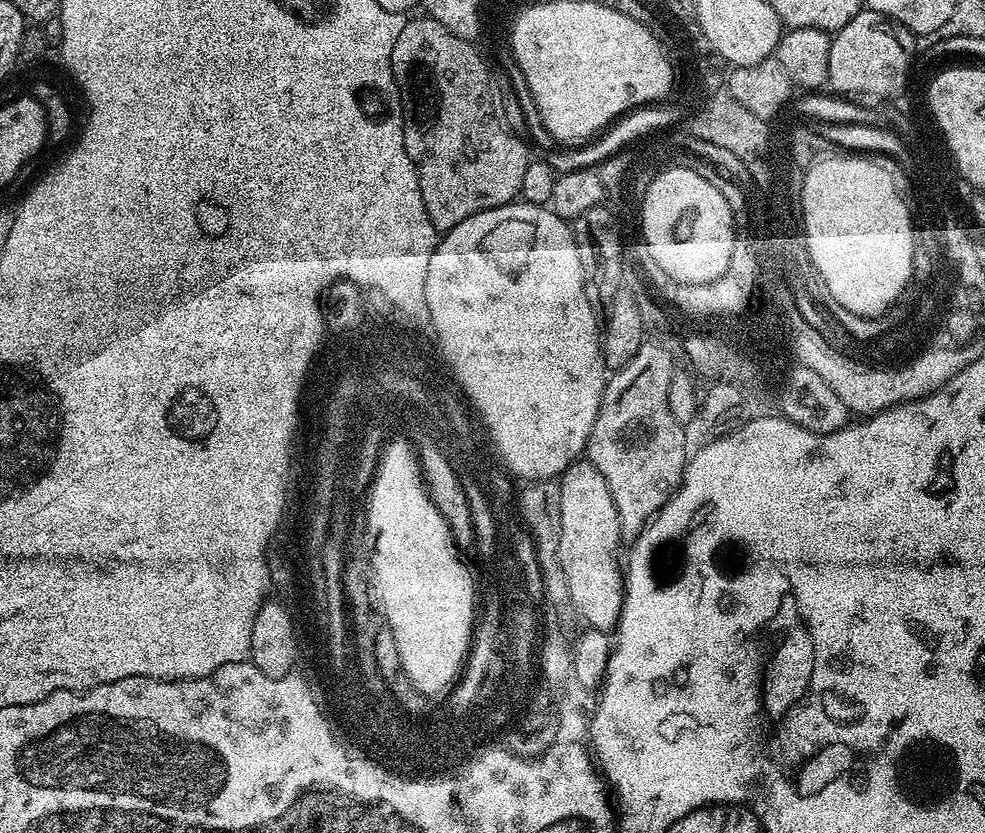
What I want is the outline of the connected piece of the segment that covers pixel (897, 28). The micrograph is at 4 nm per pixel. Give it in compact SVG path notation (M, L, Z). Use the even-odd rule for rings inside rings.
M862 10L854 18L850 18L850 22L846 22L846 26L842 26L839 32L832 36L827 87L845 98L880 98L885 90L900 88L902 73L908 67L907 30L881 12Z

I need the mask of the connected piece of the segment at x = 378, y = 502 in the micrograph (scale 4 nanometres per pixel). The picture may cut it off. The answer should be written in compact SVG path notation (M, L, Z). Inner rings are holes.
M396 438L385 447L380 454L380 462L377 472L372 478L372 524L374 530L380 535L380 544L376 544L376 560L374 562L374 582L380 584L380 597L382 597L382 607L388 608L390 626L396 631L398 641L398 652L404 656L404 665L408 672L412 672L414 686L425 688L429 694L435 694L436 688L442 688L447 680L452 681L456 672L456 667L460 662L460 651L462 651L462 641L468 640L467 611L469 610L469 588L468 576L462 575L462 570L454 566L452 559L453 552L457 551L457 545L453 542L452 534L448 529L448 522L436 507L434 507L433 497L428 495L428 489L424 484L424 477L421 476L420 463L417 460L415 448L404 438Z

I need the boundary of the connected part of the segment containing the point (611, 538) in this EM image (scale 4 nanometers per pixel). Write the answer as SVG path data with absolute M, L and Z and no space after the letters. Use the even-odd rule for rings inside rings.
M581 458L558 477L562 494L562 542L558 558L570 586L570 601L579 619L589 628L611 633L620 621L624 605L624 572L620 552L620 515L614 506L606 478L586 458Z

